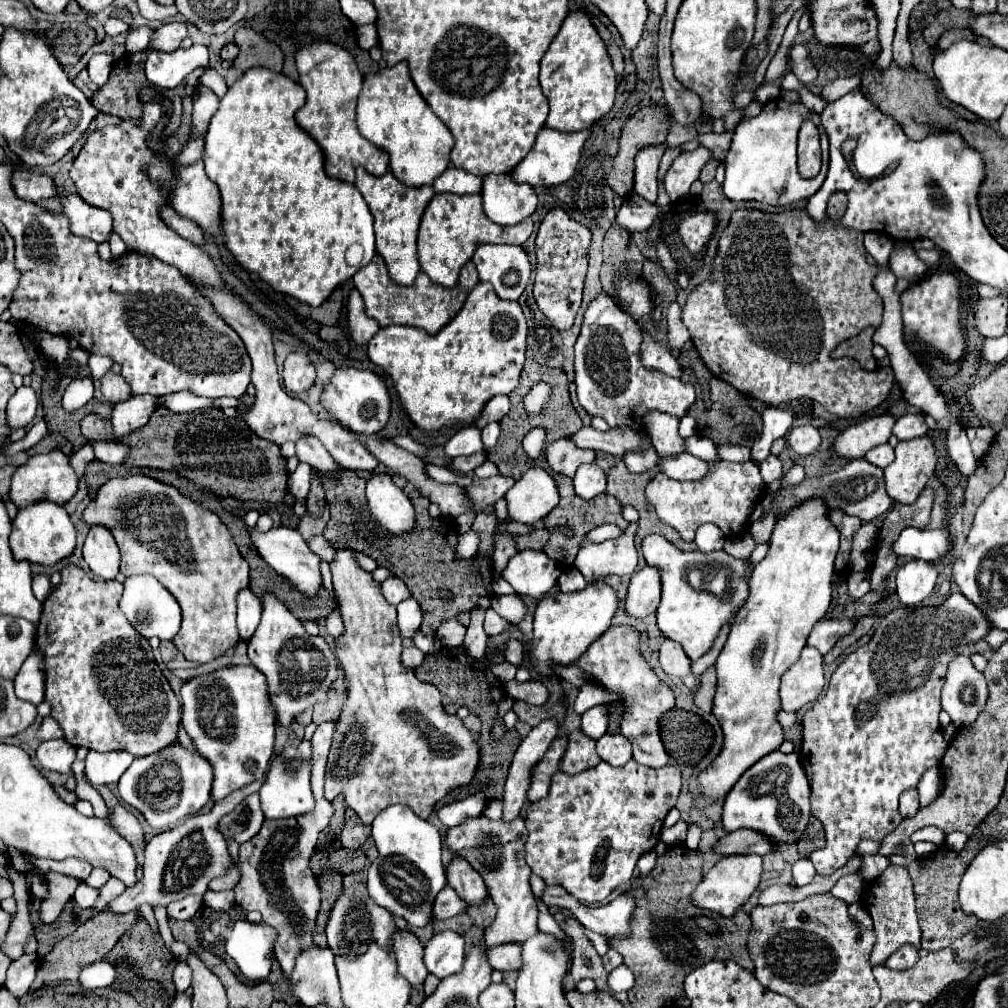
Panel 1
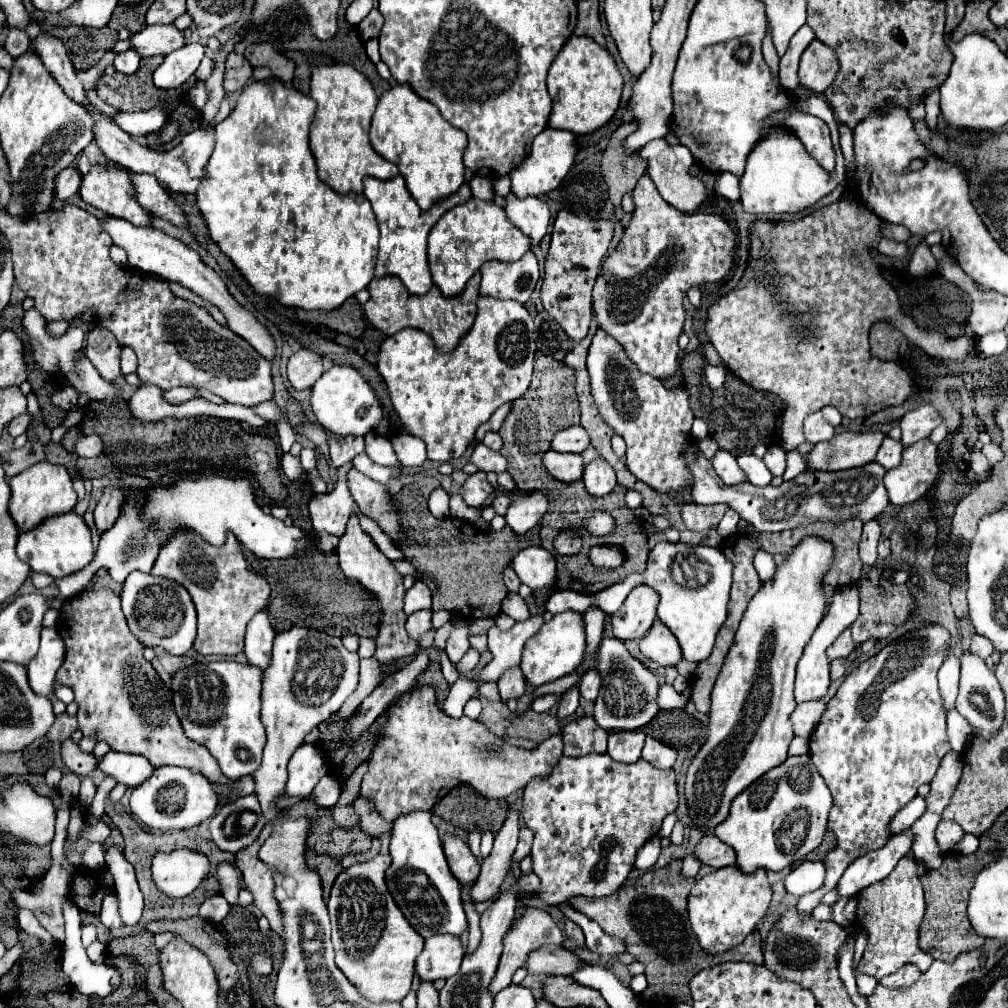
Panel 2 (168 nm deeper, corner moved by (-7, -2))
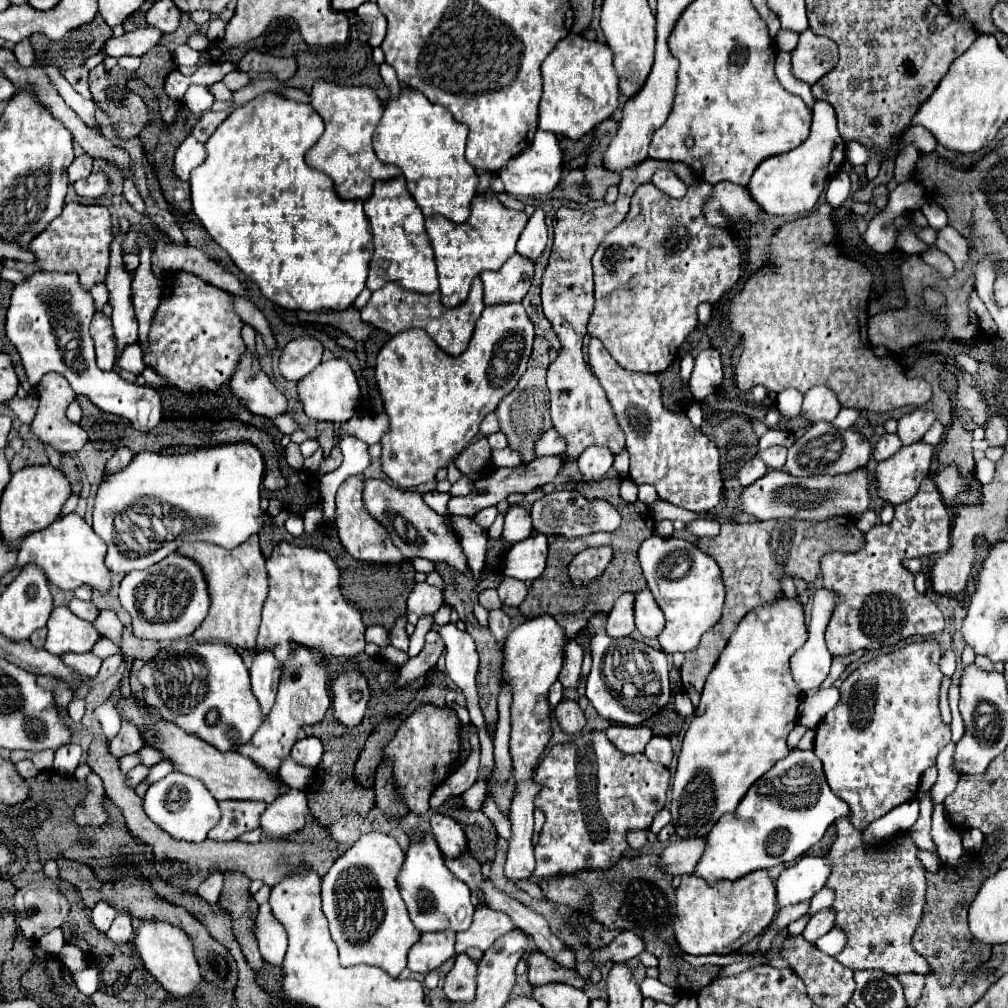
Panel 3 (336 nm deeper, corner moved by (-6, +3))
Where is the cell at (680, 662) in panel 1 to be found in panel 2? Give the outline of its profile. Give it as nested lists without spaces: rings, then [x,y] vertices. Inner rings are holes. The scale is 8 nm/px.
[[[656,618],[650,632],[640,640],[640,650],[650,660],[658,662],[660,666],[676,666],[682,660],[682,650],[678,640],[672,636],[670,630]]]

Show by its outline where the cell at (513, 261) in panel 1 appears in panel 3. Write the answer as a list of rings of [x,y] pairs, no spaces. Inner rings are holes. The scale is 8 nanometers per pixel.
[[[515,253],[499,271],[483,271],[481,281],[485,287],[485,305],[517,303],[531,287],[533,263]]]

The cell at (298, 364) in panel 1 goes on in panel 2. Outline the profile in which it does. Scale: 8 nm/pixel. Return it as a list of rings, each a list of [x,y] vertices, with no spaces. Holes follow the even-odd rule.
[[[300,348],[288,360],[288,380],[292,388],[296,390],[312,388],[320,376],[322,376],[322,358],[316,352]]]

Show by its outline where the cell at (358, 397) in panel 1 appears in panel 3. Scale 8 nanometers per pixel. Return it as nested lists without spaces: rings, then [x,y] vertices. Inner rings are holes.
[[[345,359],[323,361],[315,371],[311,371],[305,379],[297,383],[297,395],[303,403],[303,411],[307,417],[317,421],[347,421],[355,415],[355,407],[359,403],[361,391],[357,385],[357,377],[351,365]]]

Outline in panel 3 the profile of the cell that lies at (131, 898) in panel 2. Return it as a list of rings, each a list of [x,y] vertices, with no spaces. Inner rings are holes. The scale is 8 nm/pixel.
[[[121,911],[117,913],[117,919],[113,921],[111,929],[105,933],[115,945],[129,945],[133,941],[133,927],[131,927],[131,917]]]

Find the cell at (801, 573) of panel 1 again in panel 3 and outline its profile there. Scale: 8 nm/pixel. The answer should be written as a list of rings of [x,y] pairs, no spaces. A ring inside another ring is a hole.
[[[787,597],[753,609],[733,631],[727,647],[723,649],[719,661],[709,673],[709,679],[705,681],[701,703],[685,733],[677,759],[669,807],[675,835],[683,839],[705,837],[721,815],[735,811],[741,797],[745,797],[747,789],[761,775],[765,775],[779,759],[789,755],[787,735],[795,727],[797,705],[801,697],[801,691],[795,687],[789,671],[789,659],[805,643],[805,639],[807,627],[803,605],[799,601],[787,601]]]

